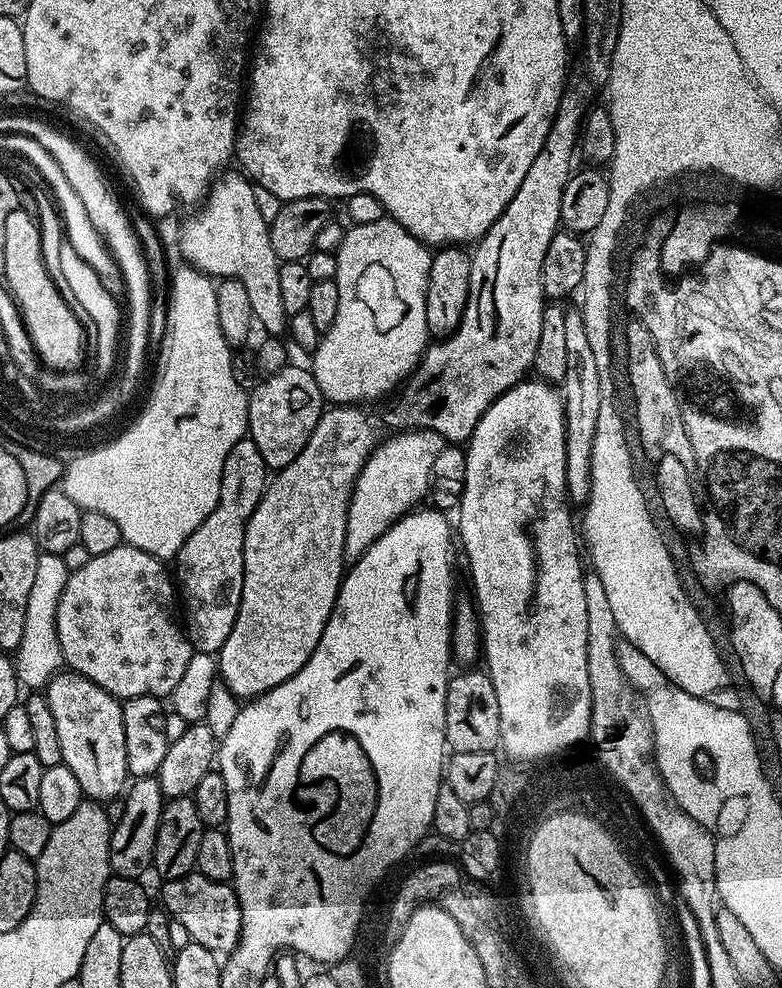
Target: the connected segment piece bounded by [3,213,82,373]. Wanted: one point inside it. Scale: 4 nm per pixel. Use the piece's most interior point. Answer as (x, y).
(54, 334)

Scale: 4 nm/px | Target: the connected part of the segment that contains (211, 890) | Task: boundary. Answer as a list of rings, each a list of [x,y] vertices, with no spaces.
[[[195,870],[182,878],[163,881],[160,896],[164,899],[163,911],[186,926],[186,934],[194,943],[200,943],[215,954],[227,954],[240,941],[242,912],[238,906],[236,889],[231,883],[223,884],[206,878]]]

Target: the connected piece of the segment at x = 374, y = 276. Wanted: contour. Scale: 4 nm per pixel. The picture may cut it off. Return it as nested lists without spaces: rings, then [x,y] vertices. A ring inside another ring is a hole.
[[[385,218],[378,222],[366,222],[365,224],[352,224],[347,229],[342,238],[342,246],[336,253],[336,278],[338,286],[338,315],[334,318],[334,326],[330,326],[328,332],[323,333],[320,337],[320,344],[316,351],[311,353],[310,371],[314,379],[318,382],[320,392],[323,394],[325,401],[332,406],[364,406],[369,402],[367,400],[380,400],[387,392],[395,393],[401,387],[403,381],[412,375],[412,371],[420,362],[425,348],[430,343],[430,333],[426,326],[426,290],[428,289],[428,279],[430,278],[430,262],[433,253],[429,245],[424,244],[410,230],[402,227],[398,221]]]

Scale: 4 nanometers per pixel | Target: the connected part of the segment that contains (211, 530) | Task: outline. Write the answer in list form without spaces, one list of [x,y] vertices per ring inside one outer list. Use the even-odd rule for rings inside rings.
[[[251,438],[234,442],[230,454],[226,454],[226,463],[222,465],[222,482],[214,510],[206,522],[186,538],[174,557],[174,580],[182,601],[182,620],[188,641],[197,653],[219,653],[226,638],[230,638],[230,630],[234,630],[234,618],[238,618],[242,602],[244,531],[269,479],[270,469]]]

